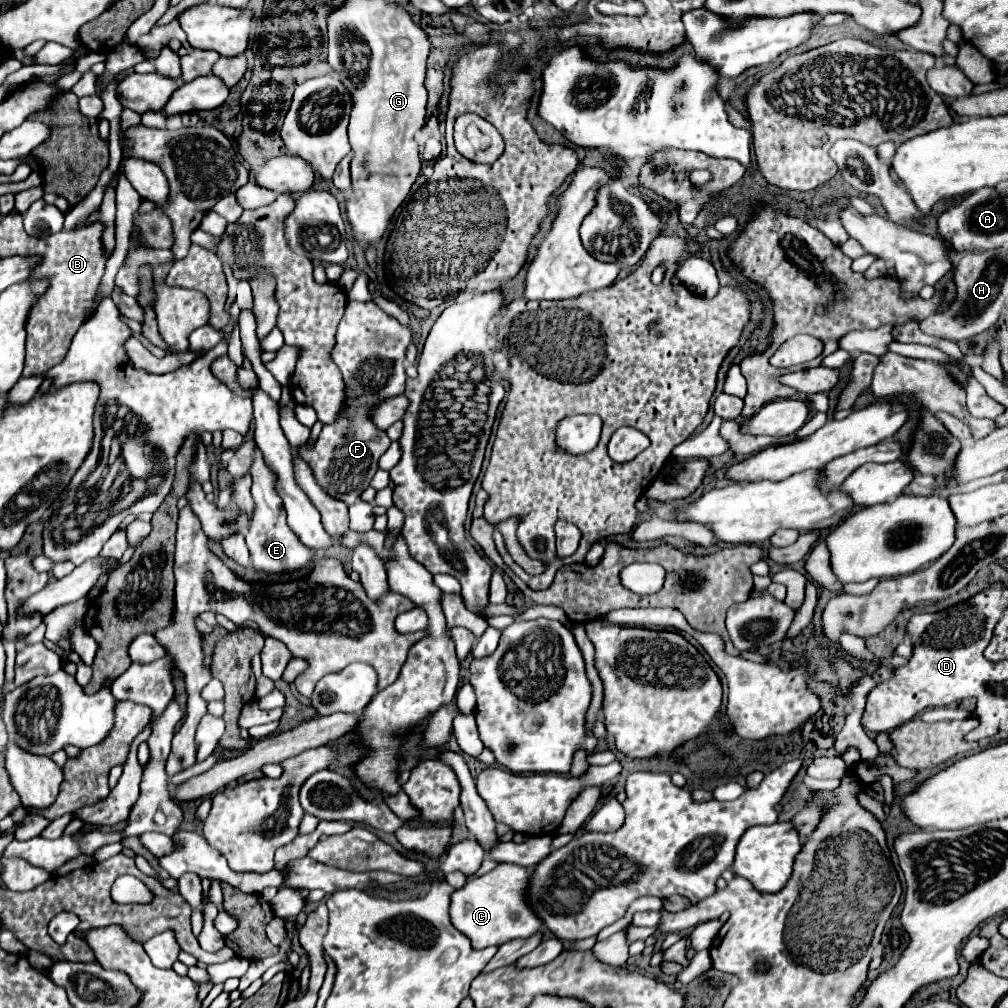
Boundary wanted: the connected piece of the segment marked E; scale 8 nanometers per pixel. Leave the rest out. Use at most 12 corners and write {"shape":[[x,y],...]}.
{"shape":[[251,466],[255,510],[245,536],[253,568],[289,574],[313,550],[287,526],[273,472]]}

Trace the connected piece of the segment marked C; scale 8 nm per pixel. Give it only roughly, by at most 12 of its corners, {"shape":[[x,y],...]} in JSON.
{"shape":[[499,864],[451,894],[473,948],[529,938],[531,870]]}

